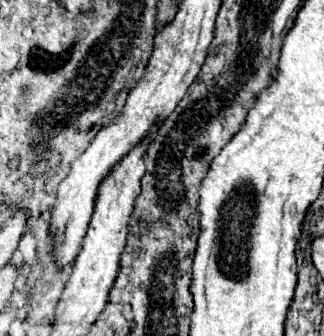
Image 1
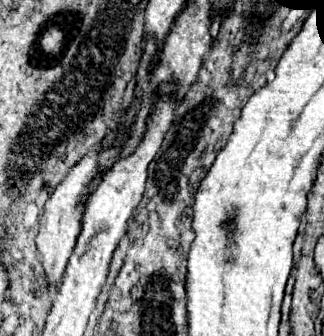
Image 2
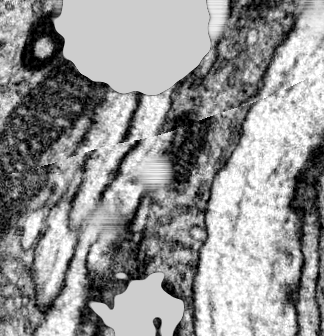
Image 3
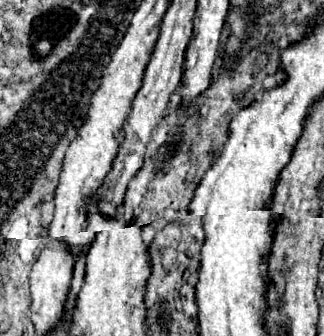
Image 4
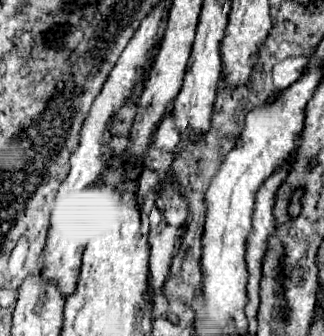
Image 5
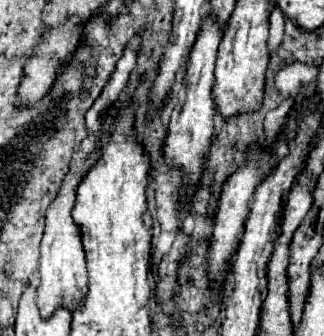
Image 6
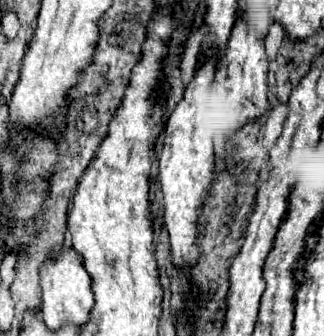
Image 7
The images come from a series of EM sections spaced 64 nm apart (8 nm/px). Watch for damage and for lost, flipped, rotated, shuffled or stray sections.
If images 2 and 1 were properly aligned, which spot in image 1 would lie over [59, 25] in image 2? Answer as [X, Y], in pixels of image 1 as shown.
[61, 29]

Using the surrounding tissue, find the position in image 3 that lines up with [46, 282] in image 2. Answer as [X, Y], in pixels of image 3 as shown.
[47, 280]

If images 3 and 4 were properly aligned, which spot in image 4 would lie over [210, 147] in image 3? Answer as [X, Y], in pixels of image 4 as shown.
[193, 148]

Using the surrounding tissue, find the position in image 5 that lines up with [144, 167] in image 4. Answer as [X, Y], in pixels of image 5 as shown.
[147, 171]

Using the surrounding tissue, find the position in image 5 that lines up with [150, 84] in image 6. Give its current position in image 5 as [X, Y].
[147, 91]

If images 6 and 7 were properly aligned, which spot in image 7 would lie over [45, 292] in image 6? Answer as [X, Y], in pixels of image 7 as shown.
[47, 291]

